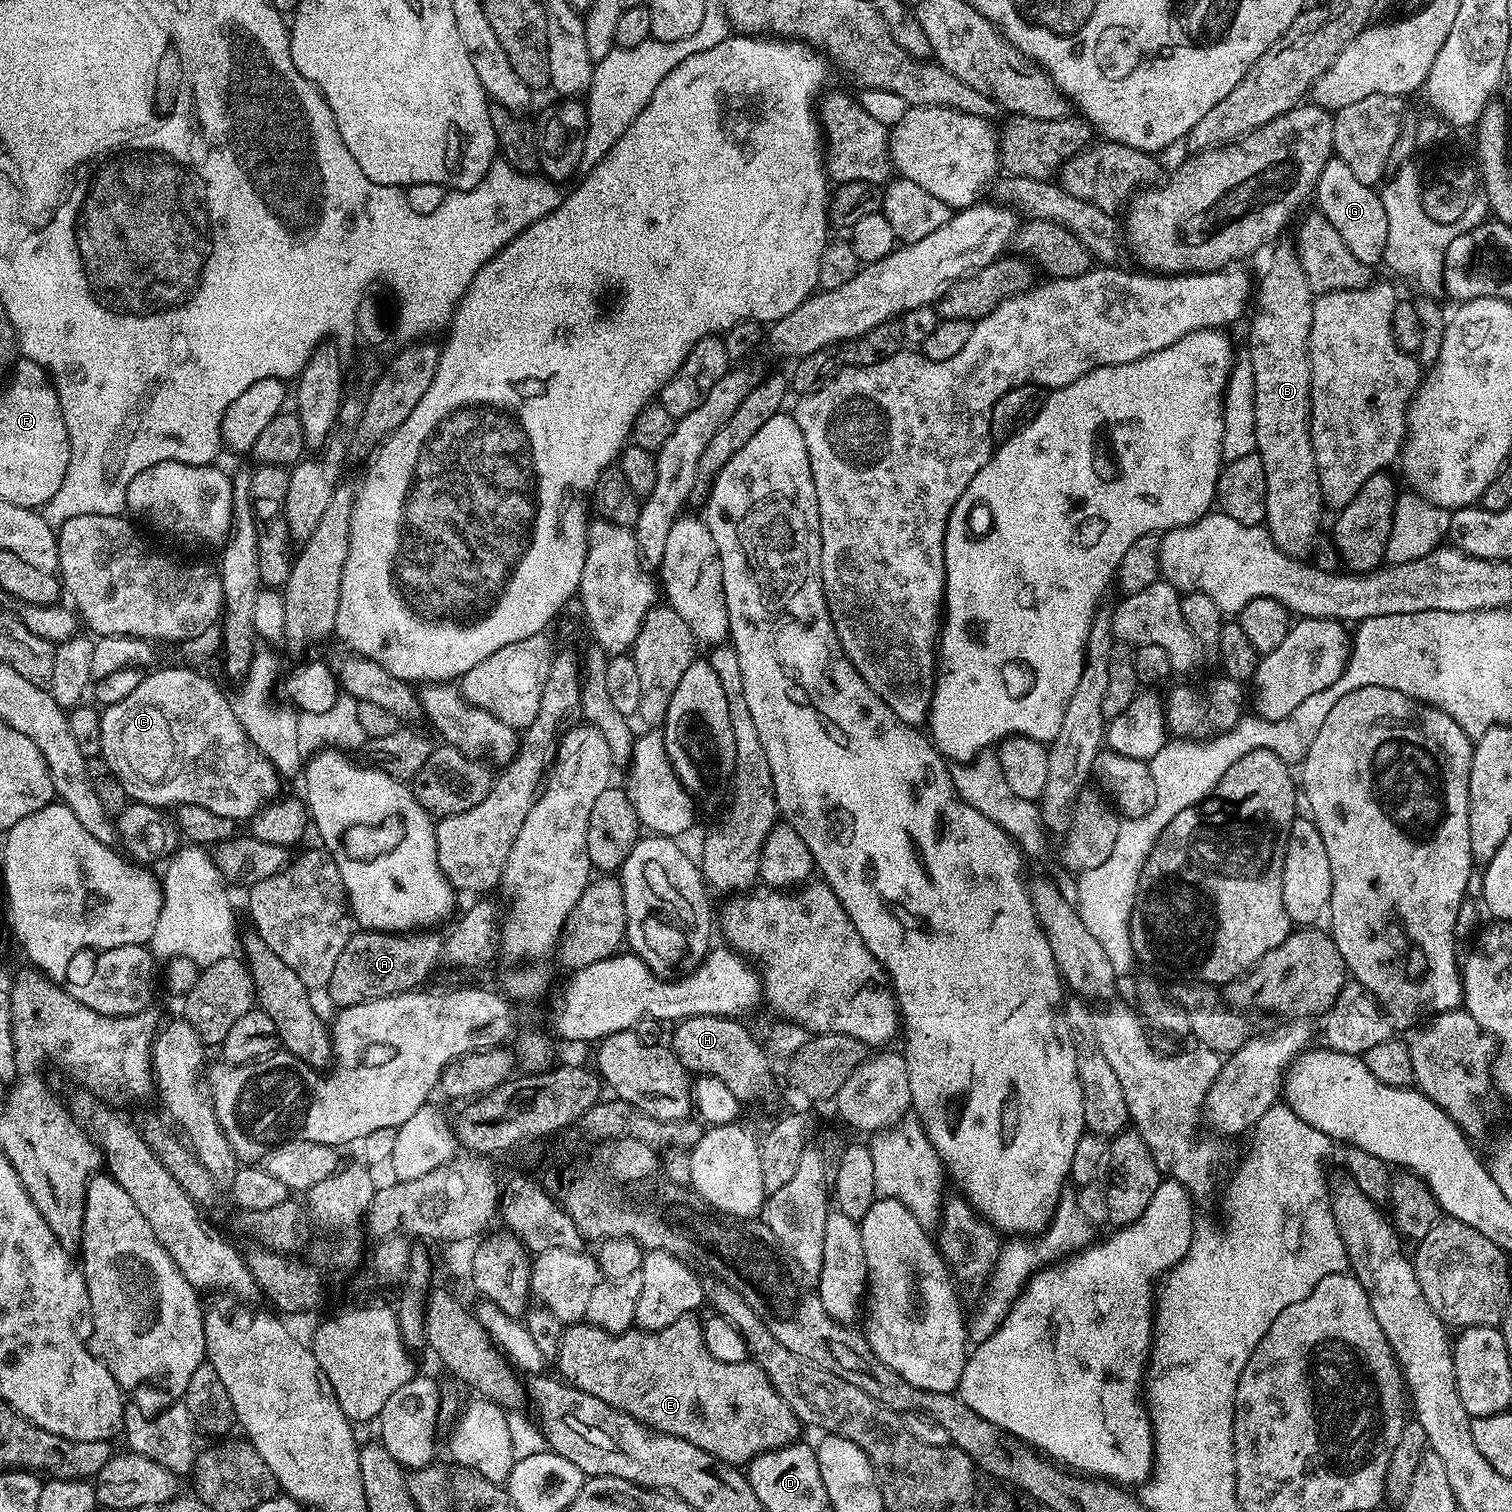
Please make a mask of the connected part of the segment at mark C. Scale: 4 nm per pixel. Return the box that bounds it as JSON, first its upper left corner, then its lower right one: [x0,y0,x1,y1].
[100,666,282,822]

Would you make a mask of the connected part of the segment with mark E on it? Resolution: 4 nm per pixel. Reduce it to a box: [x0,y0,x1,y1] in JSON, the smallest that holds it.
[555,1314,802,1466]

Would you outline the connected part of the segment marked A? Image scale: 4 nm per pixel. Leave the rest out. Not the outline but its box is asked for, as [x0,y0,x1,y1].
[326,930,442,1009]

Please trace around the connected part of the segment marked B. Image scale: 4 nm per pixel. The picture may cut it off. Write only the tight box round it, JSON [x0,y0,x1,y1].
[1246,243,1326,558]

